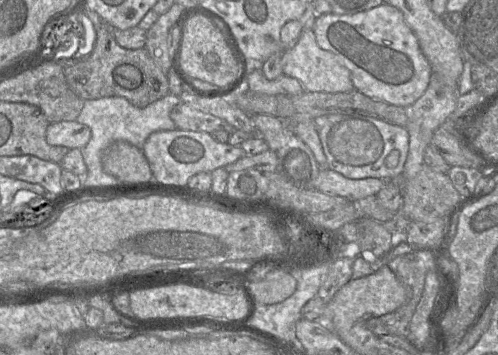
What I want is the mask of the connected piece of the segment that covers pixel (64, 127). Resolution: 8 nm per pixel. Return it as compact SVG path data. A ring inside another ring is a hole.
M76 120L61 121L48 125L45 138L47 143L52 146L82 149L91 138L91 130Z

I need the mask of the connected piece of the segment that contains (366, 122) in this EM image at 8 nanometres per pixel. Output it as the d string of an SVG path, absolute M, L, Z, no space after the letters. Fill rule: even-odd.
M359 113L330 114L326 117L316 117L314 121L329 169L350 179L379 178L384 181L401 176L403 173L409 150L409 133L405 127ZM393 149L397 149L400 153L399 162L396 167L389 168L385 159Z

